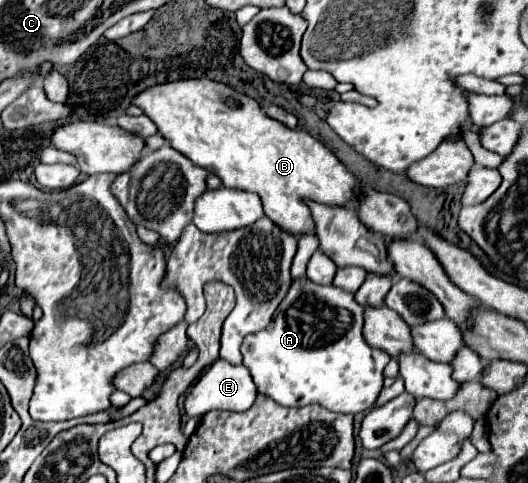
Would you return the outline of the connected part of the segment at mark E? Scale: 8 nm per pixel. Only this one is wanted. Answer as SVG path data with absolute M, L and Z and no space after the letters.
M219 358L203 372L203 376L193 384L191 392L185 396L185 412L187 412L187 416L203 416L205 412L215 410L215 408L243 412L243 410L251 408L251 404L255 402L255 394L257 394L257 388L253 384L247 368L243 364L235 366L235 364Z

